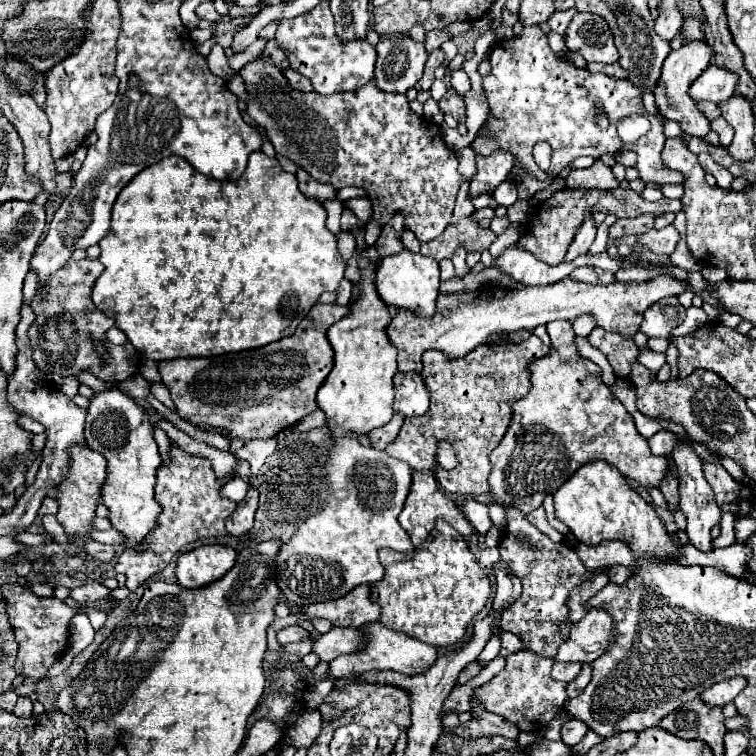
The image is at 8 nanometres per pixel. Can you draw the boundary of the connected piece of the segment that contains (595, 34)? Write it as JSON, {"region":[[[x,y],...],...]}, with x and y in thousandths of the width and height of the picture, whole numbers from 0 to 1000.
{"region":[[[763,17],[750,38],[747,57],[753,67],[766,70],[776,81],[813,83],[816,65],[811,60],[811,46],[798,22],[784,17]]]}

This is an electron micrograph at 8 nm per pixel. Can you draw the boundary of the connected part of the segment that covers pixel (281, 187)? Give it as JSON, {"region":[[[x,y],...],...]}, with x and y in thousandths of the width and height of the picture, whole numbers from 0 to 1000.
{"region":[[[335,200],[329,205],[329,218],[324,229],[313,239],[287,239],[263,229],[247,210],[226,205],[213,210],[208,218],[181,229],[176,239],[155,258],[155,266],[147,279],[147,308],[131,319],[134,340],[131,345],[139,351],[139,358],[126,372],[123,380],[123,401],[142,419],[149,419],[152,433],[160,435],[168,448],[179,456],[179,462],[202,478],[237,475],[237,472],[287,472],[295,467],[313,467],[327,462],[340,462],[369,451],[380,443],[388,443],[396,425],[409,414],[411,403],[419,401],[427,385],[443,385],[454,369],[456,351],[451,345],[451,335],[446,329],[446,313],[430,300],[433,279],[425,269],[406,263],[396,247],[393,237],[385,229],[377,229],[364,208],[353,208],[348,200]]]}

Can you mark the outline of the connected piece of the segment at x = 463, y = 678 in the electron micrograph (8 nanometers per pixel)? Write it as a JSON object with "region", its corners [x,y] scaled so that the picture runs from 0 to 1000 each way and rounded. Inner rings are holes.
{"region":[[[620,877],[610,890],[607,890],[607,898],[604,898],[604,906],[612,906],[612,903],[618,903],[620,898],[626,898],[631,890],[636,888],[636,880],[631,880],[631,877]]]}

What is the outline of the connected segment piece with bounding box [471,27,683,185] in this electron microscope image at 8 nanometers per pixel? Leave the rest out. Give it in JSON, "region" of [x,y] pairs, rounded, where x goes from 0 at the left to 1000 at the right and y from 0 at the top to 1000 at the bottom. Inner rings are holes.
{"region":[[[694,36],[689,49],[671,54],[657,54],[657,62],[647,73],[649,97],[639,102],[639,118],[647,134],[647,147],[655,155],[668,160],[668,171],[652,176],[652,187],[634,184],[623,189],[631,202],[647,205],[655,197],[668,197],[679,202],[692,221],[705,229],[710,237],[721,239],[724,234],[739,231],[761,208],[779,205],[792,210],[792,202],[819,202],[819,200],[843,200],[845,205],[845,229],[853,242],[903,242],[901,229],[880,224],[874,216],[874,197],[880,189],[877,165],[869,155],[858,152],[851,142],[848,123],[827,104],[806,102],[800,97],[779,97],[753,83],[747,75],[734,73],[724,60],[724,46],[713,36]],[[798,147],[806,155],[806,168],[792,171],[790,152]],[[832,152],[851,152],[861,160],[861,171],[845,181],[843,189],[824,189],[813,173],[813,163]],[[710,187],[724,187],[731,197],[729,221],[718,226],[705,213],[702,197]]]}

